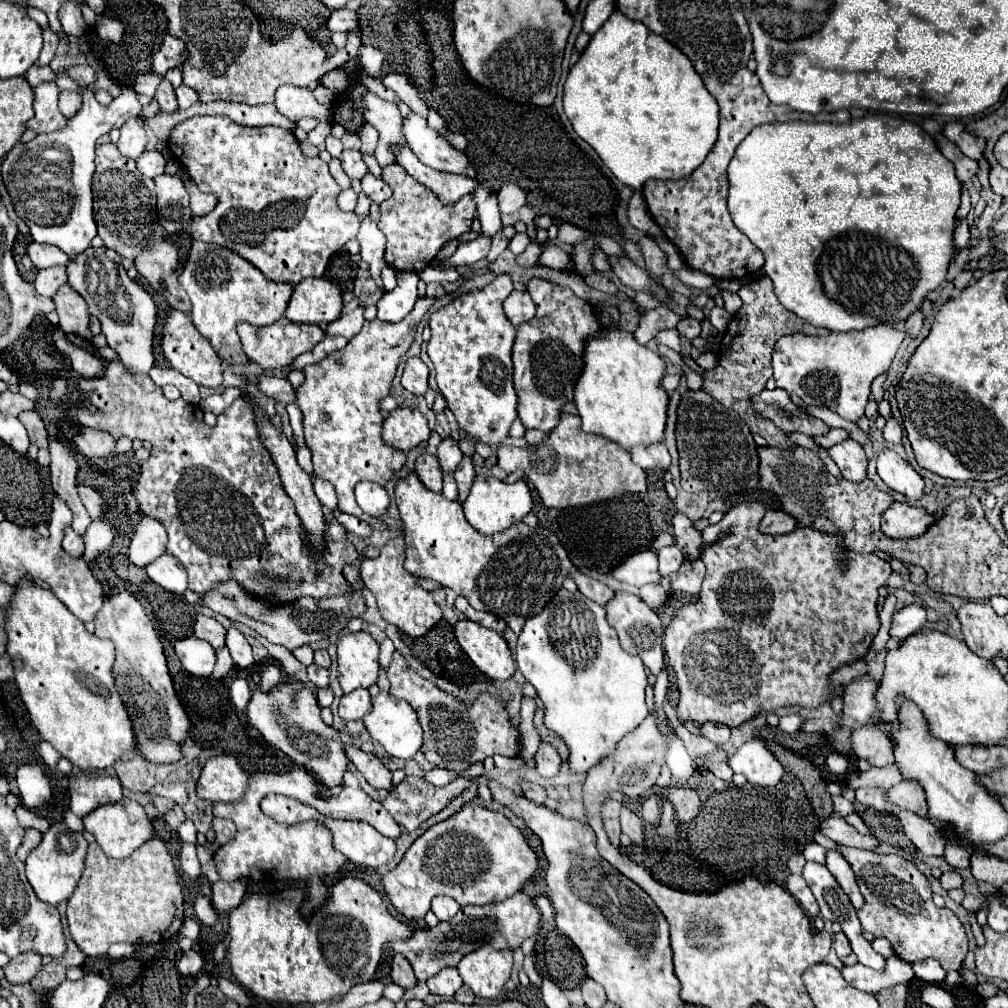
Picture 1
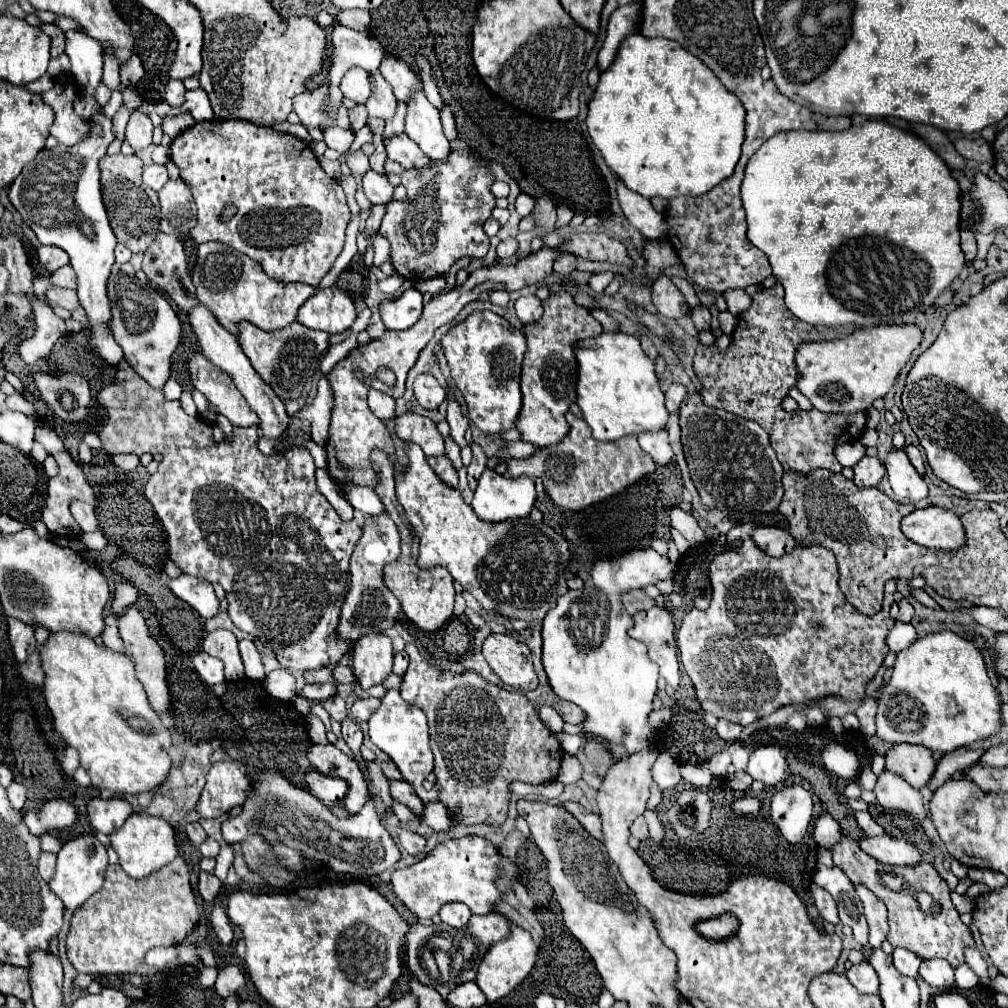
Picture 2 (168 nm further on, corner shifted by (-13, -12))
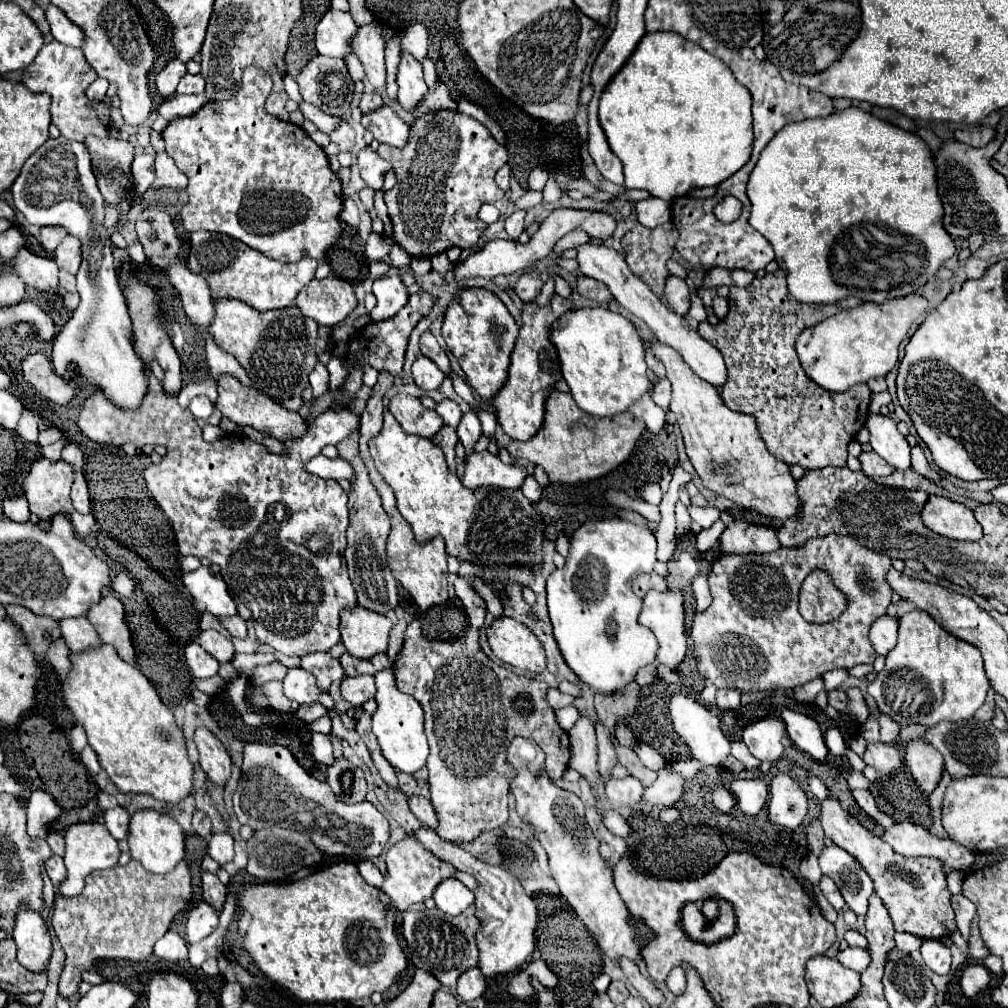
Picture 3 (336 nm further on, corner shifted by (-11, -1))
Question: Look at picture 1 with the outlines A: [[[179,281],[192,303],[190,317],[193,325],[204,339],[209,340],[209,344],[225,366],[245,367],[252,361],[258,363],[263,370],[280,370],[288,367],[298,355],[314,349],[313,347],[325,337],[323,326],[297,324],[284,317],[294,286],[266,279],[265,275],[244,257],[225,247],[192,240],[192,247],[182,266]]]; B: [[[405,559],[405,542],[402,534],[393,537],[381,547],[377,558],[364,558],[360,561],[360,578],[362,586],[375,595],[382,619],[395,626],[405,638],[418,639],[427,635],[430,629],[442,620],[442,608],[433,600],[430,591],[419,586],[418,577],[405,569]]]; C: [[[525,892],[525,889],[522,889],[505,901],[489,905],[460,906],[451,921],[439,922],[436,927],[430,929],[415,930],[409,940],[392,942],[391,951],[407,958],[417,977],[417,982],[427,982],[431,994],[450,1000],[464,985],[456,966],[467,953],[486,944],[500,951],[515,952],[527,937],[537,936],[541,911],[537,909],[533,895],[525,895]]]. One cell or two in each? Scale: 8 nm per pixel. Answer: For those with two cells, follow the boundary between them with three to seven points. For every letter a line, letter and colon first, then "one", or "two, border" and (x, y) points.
A: two, border (283, 316), (262, 326), (246, 321), (241, 321), (236, 326), (241, 348), (250, 360)
B: one
C: two, border (455, 967), (445, 966), (425, 981)

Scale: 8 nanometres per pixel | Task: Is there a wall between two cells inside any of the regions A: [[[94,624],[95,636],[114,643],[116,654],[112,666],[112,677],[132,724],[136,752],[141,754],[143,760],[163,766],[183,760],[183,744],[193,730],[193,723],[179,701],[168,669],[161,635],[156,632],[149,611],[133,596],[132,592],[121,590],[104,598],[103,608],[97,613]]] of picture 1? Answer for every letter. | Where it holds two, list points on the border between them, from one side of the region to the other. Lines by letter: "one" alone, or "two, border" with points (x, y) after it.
A: one

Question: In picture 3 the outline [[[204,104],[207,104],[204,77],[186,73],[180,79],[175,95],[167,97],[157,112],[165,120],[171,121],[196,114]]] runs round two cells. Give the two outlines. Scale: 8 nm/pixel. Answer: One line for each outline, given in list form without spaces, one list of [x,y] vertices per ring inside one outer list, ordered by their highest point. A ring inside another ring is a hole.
[[[186,73],[180,79],[175,95],[199,95],[205,93],[205,81],[201,74],[193,75]]]
[[[205,93],[199,95],[177,95],[169,96],[157,108],[158,114],[165,120],[171,121],[175,118],[183,118],[196,114],[204,104],[207,104]]]

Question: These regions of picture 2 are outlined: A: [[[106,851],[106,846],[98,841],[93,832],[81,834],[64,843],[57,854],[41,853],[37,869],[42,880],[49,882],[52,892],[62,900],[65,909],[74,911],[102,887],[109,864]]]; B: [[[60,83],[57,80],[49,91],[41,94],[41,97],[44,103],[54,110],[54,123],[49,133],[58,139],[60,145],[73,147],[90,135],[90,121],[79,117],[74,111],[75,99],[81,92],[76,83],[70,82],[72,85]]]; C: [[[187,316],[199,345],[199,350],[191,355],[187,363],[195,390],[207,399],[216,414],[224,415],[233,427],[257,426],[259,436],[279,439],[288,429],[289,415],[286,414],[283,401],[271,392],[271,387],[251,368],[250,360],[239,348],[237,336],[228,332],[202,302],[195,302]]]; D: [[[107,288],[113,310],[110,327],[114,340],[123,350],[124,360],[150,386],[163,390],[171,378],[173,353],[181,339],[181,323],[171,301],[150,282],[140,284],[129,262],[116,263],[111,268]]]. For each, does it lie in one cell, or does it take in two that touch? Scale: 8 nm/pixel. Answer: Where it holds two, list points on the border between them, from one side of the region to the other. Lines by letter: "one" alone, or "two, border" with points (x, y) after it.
A: two, border (57, 854), (55, 870), (48, 881)
B: one
C: two, border (198, 350), (229, 376), (247, 404), (256, 413), (259, 419), (258, 426)
D: one

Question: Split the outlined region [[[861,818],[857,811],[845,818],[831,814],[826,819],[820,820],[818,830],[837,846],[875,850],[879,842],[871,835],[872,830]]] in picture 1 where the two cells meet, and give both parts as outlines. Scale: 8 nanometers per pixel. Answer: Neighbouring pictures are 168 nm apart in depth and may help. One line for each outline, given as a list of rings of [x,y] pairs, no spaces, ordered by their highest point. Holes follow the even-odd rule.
[[[853,812],[853,814],[849,814],[849,816],[845,816],[845,821],[854,827],[859,833],[870,836],[872,834],[872,830],[870,830],[868,824],[865,824],[864,821],[861,819],[858,812]]]
[[[831,814],[826,819],[820,820],[818,830],[823,836],[829,838],[837,846],[847,846],[861,850],[875,850],[879,842],[874,836],[866,836],[851,827],[845,818]]]

